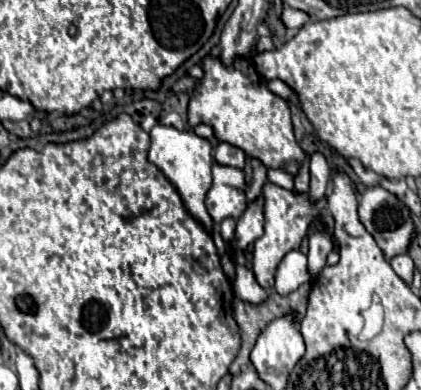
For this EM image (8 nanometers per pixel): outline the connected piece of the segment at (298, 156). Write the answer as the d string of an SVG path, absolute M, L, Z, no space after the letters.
M207 57L203 71L205 75L197 85L197 93L189 101L189 125L211 125L219 141L227 141L243 149L249 157L261 159L267 169L283 169L295 177L307 155L293 137L287 103L267 89L253 61L237 59L231 67L223 67L219 59Z

